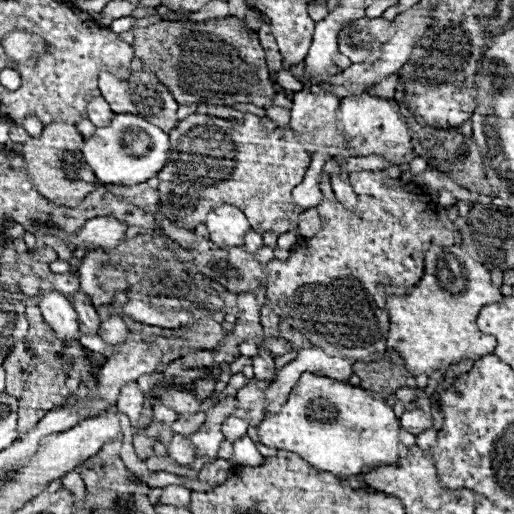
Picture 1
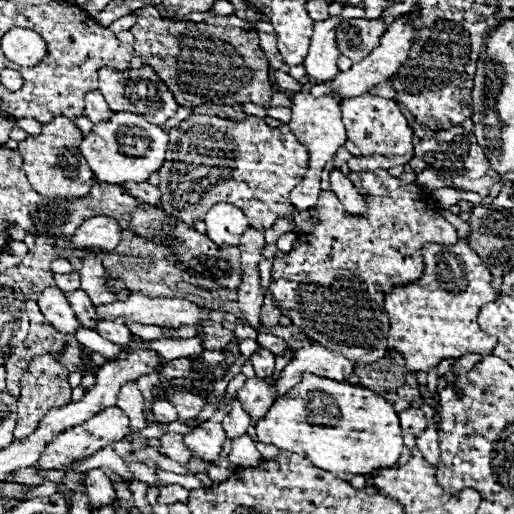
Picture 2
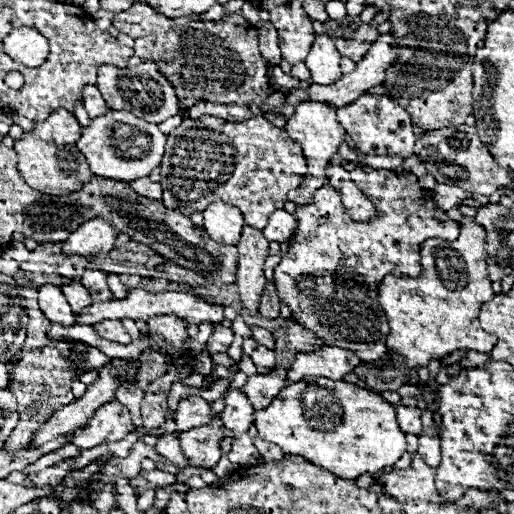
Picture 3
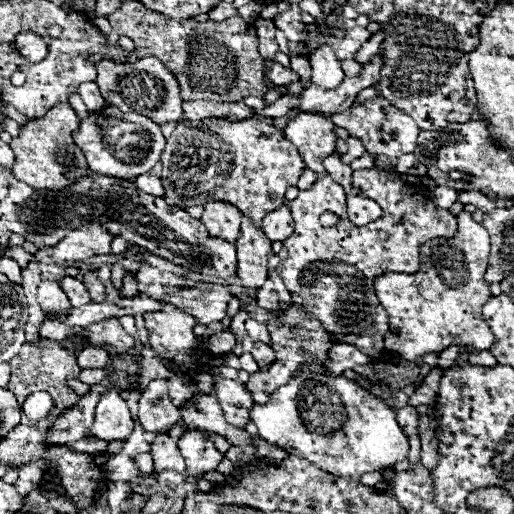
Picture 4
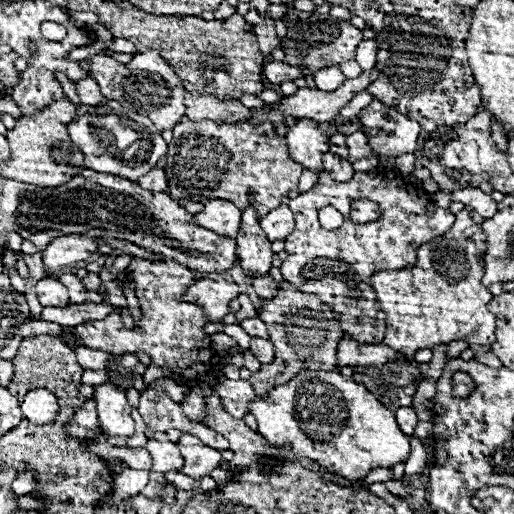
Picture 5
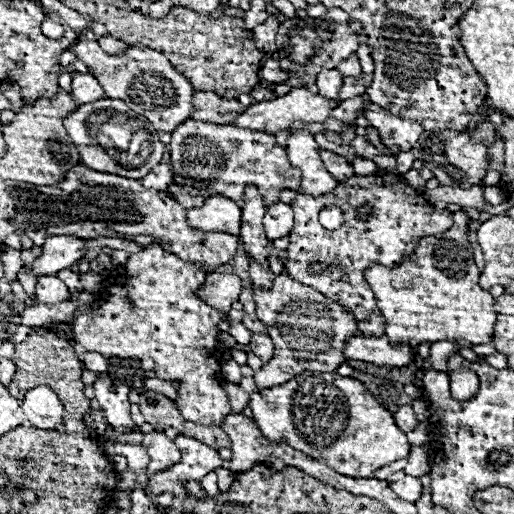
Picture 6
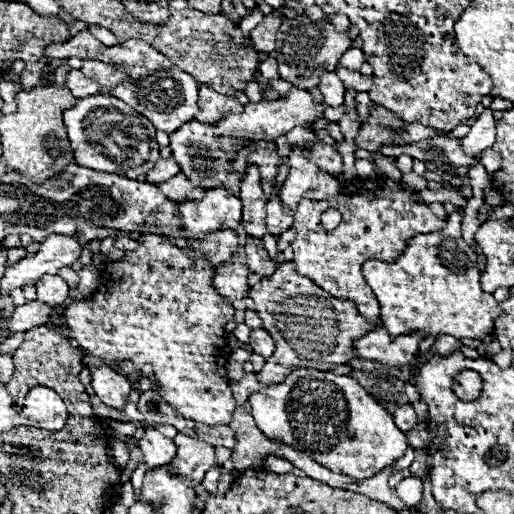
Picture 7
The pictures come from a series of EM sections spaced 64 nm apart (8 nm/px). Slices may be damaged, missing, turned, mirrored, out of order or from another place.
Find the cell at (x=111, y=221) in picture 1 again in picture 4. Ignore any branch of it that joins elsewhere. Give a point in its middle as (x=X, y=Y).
(x=94, y=239)

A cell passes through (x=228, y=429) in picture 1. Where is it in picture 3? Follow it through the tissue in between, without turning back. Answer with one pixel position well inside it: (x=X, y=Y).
(x=238, y=416)

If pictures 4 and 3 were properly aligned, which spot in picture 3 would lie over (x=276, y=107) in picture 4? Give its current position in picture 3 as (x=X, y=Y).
(x=276, y=107)

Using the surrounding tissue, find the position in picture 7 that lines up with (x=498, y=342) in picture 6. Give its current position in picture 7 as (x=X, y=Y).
(x=498, y=342)

